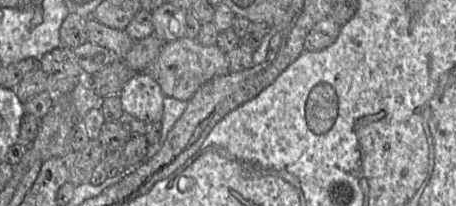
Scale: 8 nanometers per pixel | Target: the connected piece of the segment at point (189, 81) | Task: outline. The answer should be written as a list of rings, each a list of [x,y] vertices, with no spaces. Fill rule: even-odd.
[[[184,36],[173,42],[165,42],[148,72],[159,84],[164,96],[188,102],[204,83],[228,73],[229,69],[227,56],[217,45],[203,46],[195,39]]]

